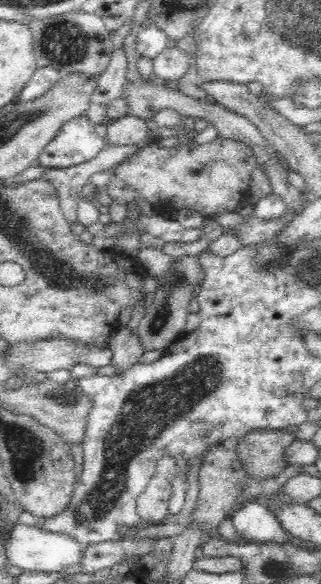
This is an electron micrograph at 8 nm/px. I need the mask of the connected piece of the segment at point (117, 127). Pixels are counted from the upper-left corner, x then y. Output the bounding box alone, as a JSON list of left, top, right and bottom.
[107,115,147,146]

